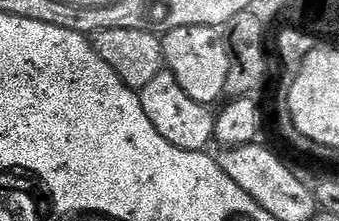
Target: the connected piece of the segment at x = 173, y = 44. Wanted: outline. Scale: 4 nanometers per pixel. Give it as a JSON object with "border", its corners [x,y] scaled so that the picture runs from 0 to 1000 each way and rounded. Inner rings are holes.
{"border":[[[537,122],[490,145],[478,186],[490,317],[522,348],[534,403],[546,403],[546,421],[558,421],[569,457],[614,475],[643,471],[661,443],[664,357],[684,285],[673,181],[628,122]]]}

